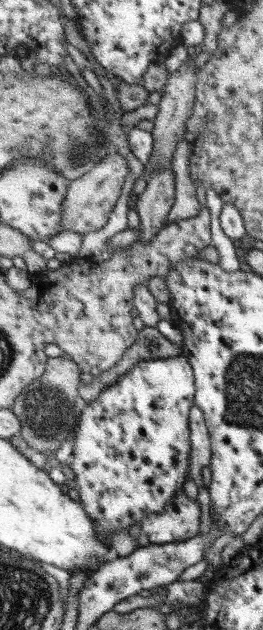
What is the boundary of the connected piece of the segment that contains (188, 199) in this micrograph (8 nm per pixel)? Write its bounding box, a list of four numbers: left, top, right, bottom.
[166,139,203,225]

